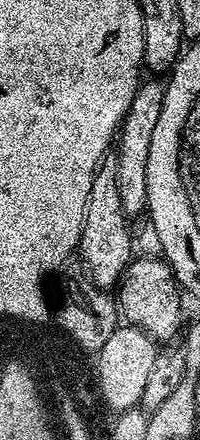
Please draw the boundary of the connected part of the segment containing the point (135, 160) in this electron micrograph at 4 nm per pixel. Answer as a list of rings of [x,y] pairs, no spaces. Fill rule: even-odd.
[[[151,79],[155,81],[144,80],[138,91],[133,95],[133,103],[129,103],[129,111],[123,117],[123,123],[120,126],[120,130],[117,134],[117,149],[119,145],[119,153],[114,154],[115,162],[117,163],[117,188],[121,191],[121,207],[127,212],[128,218],[135,219],[135,216],[140,212],[141,214],[146,210],[147,207],[147,168],[149,167],[149,143],[153,140],[153,131],[157,127],[157,118],[161,115],[161,103],[163,102],[163,90],[165,88],[164,82],[159,79]]]

